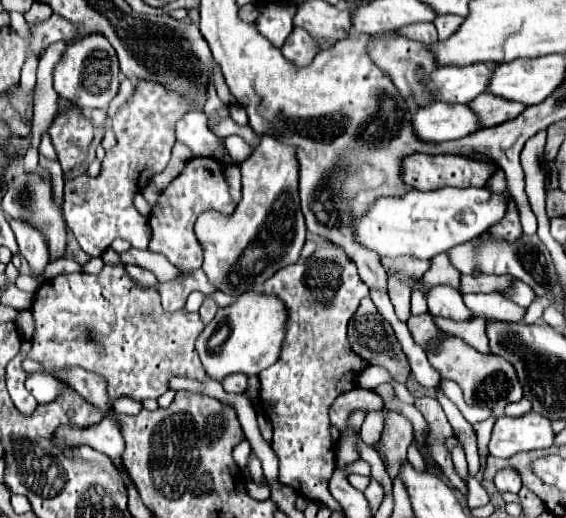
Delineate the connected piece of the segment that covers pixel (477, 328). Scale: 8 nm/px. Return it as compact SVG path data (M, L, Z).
M432 316L433 320L443 330L449 334L455 334L459 338L463 338L467 344L471 344L475 350L489 354L489 342L487 342L487 334L485 334L485 318L475 316L469 320L451 320L441 316Z

